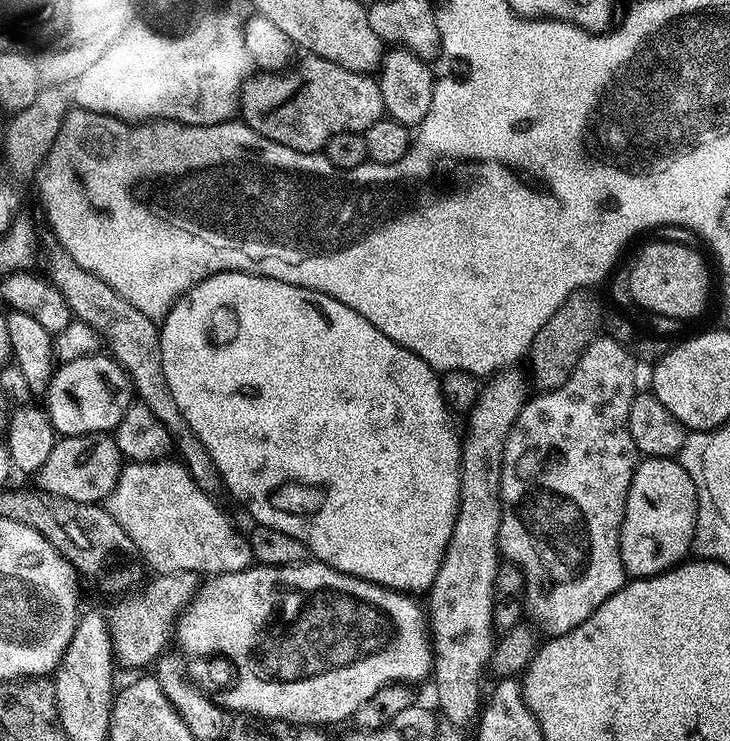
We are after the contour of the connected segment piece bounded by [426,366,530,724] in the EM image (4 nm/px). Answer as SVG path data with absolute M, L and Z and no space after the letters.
M512 366L507 370L501 370L491 377L481 387L480 397L477 398L476 404L472 407L472 411L467 413L466 420L468 420L468 433L463 433L462 443L460 445L460 509L456 515L456 521L454 522L454 530L452 531L452 537L450 542L446 546L446 554L442 558L442 566L438 570L438 574L434 578L432 587L428 589L426 593L426 599L428 599L428 608L426 604L426 624L430 629L430 647L432 655L434 657L434 677L436 676L436 700L440 703L438 712L441 717L444 716L452 724L468 724L477 719L482 711L482 696L480 700L480 674L485 672L486 667L489 665L492 649L494 647L494 621L492 618L492 606L496 598L498 591L498 585L496 585L496 571L499 570L500 564L502 565L502 557L498 551L498 541L500 538L500 475L502 474L502 458L504 457L504 443L506 438L510 434L510 430L514 426L514 422L518 418L518 414L524 409L524 405L528 403L530 399L530 391L528 392L528 384L530 388L530 380L527 375L524 376L519 372L519 367Z

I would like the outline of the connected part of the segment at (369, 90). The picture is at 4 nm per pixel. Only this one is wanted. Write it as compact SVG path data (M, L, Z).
M317 56L304 59L308 60L301 62L300 69L298 69L298 64L291 74L253 75L245 85L244 95L240 99L239 115L242 117L243 123L249 124L258 134L262 134L282 146L290 146L290 150L319 153L328 145L330 138L334 138L334 134L343 132L364 134L376 122L385 119L382 90L379 79L375 75L346 70L334 62L326 62Z

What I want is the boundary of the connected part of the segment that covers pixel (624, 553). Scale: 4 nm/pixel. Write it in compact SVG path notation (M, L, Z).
M666 456L644 458L636 465L620 527L620 557L625 573L632 578L659 576L676 567L689 555L696 534L696 487L679 459Z

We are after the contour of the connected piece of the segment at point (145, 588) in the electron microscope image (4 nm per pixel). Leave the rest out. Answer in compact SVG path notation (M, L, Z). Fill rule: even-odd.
M194 571L157 573L150 578L146 584L144 582L127 593L127 597L107 615L113 661L119 667L140 668L148 663L151 665L165 651L164 646L171 639L177 614L189 603L192 593L200 585L199 573Z

